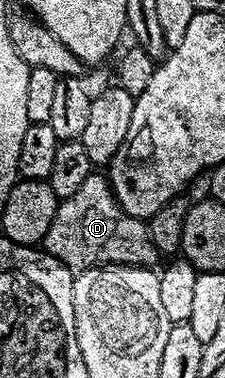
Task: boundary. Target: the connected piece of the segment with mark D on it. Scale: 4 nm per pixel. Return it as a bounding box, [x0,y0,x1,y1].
[43,174,159,270]

